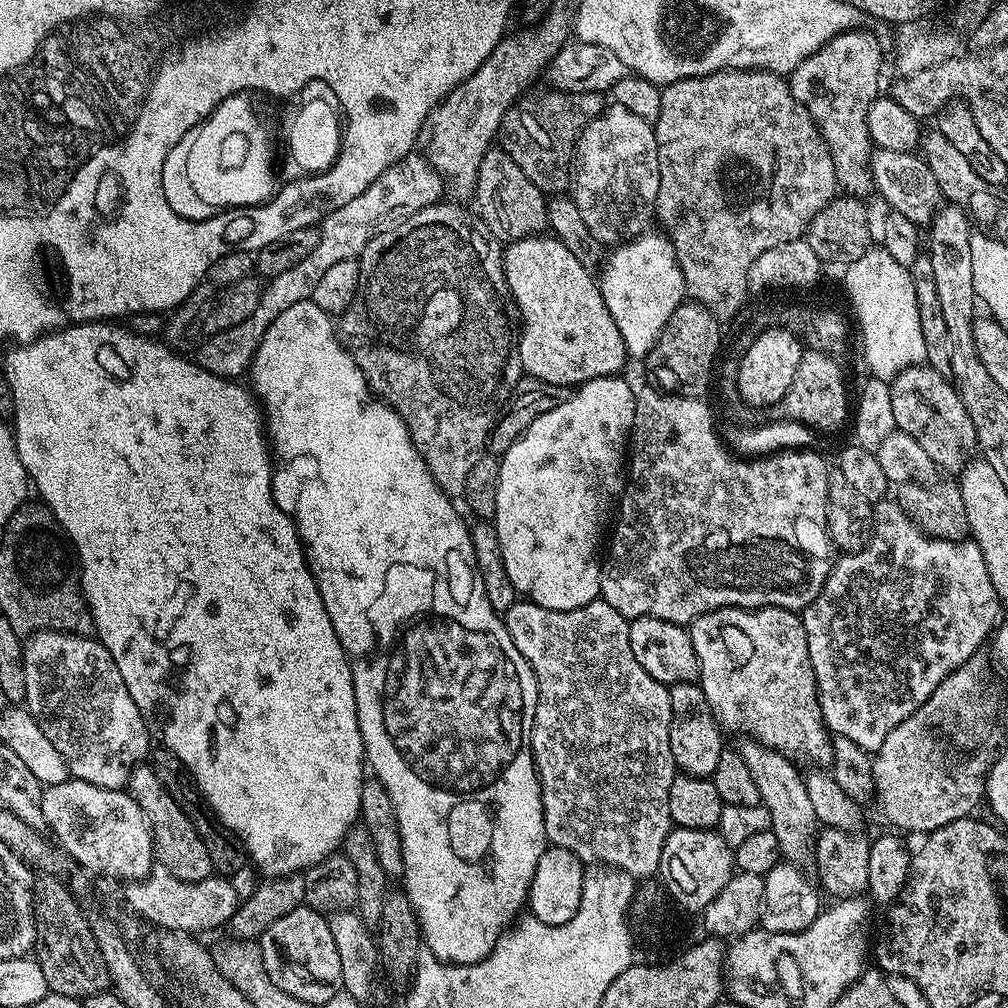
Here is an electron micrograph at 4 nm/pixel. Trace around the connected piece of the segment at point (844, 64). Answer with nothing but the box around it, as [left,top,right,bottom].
[787,32,880,198]

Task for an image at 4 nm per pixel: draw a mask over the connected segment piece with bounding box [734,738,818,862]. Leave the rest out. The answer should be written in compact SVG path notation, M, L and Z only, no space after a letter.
M751 738L741 739L734 751L741 756L750 769L750 775L758 786L760 803L770 810L771 832L778 838L781 857L788 862L801 862L813 855L818 835L818 821L810 794L806 794L804 776L795 768L793 761L775 748L767 748L762 742Z

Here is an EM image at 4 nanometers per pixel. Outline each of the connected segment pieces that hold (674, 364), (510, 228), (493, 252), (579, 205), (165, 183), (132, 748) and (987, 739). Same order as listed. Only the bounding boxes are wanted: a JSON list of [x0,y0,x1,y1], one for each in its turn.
[[646,302,722,396],[476,148,548,242],[338,203,514,498],[570,104,659,246],[162,94,277,222],[23,632,149,789],[872,655,1000,833]]

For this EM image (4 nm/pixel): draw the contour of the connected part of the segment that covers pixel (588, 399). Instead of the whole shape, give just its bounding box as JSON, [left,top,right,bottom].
[494,376,636,610]

